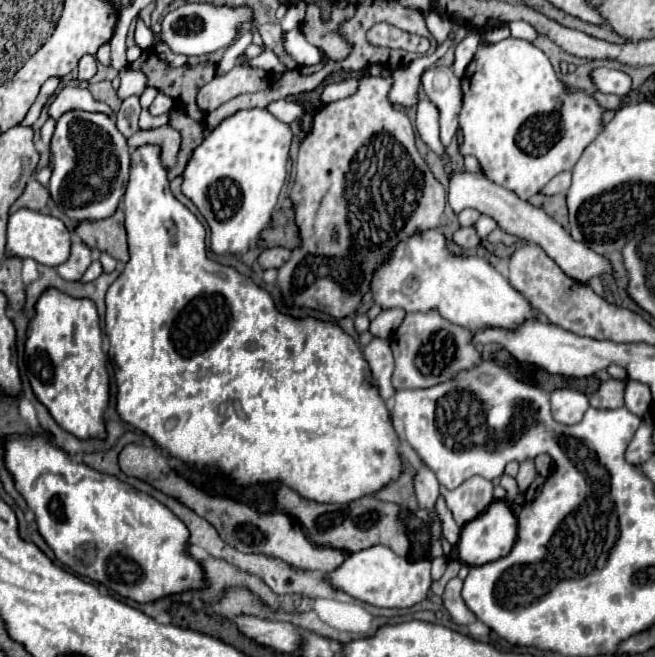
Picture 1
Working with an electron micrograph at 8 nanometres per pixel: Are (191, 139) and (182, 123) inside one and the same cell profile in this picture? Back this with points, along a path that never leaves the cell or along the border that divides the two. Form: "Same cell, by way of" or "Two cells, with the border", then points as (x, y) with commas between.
Same cell, by way of (187, 131)

